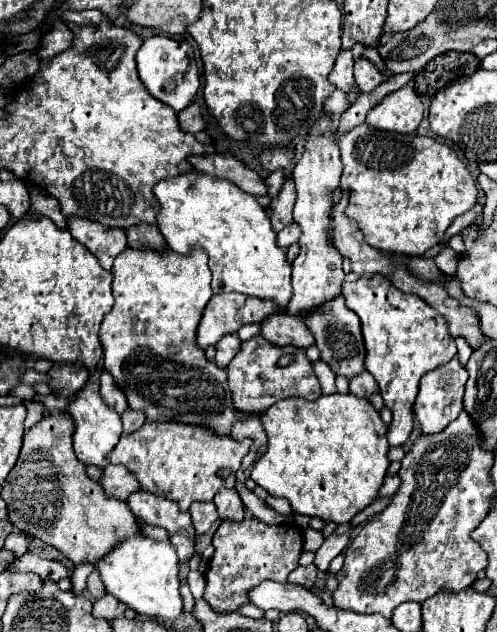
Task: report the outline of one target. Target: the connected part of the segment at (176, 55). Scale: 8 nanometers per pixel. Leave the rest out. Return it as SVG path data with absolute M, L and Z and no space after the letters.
M152 35L144 39L142 47L136 53L138 75L152 97L170 105L176 113L188 107L194 101L194 95L200 87L200 75L194 61L192 47L186 41L174 41L166 35Z

